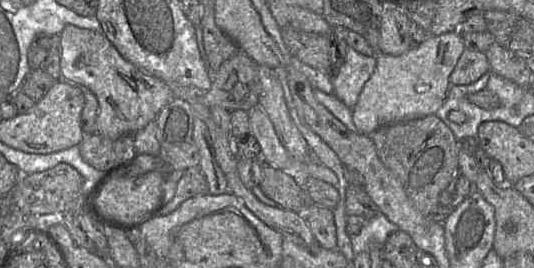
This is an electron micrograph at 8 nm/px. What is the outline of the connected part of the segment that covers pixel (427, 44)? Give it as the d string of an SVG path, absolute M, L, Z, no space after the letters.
M457 31L439 36L427 35L416 48L401 55L376 54L376 67L365 83L352 109L359 133L370 135L380 126L424 118L435 114L443 105L449 87L449 76L465 49Z

